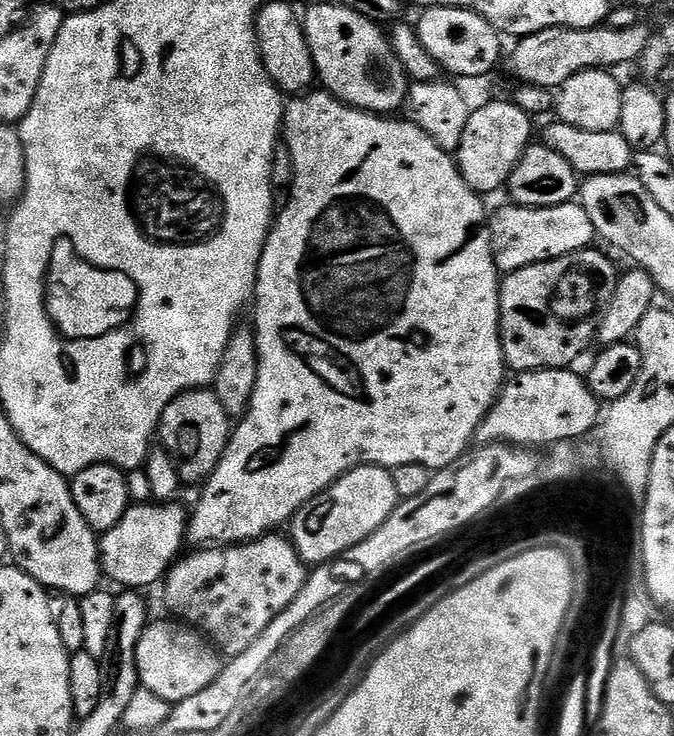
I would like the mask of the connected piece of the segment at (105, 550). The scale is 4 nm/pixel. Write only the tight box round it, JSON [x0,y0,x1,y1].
[99,502,189,590]

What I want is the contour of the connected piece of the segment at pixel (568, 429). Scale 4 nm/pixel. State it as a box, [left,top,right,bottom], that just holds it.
[474,368,601,450]

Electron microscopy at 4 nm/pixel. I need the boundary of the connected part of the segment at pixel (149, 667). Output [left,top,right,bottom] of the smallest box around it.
[136,620,222,705]

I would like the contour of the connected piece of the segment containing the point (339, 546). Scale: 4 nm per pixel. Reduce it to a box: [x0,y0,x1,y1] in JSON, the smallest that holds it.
[290,464,401,565]

